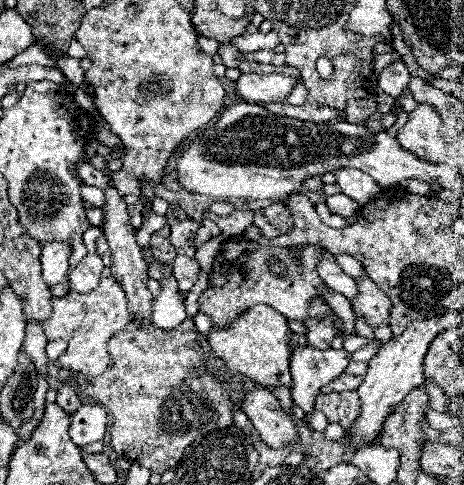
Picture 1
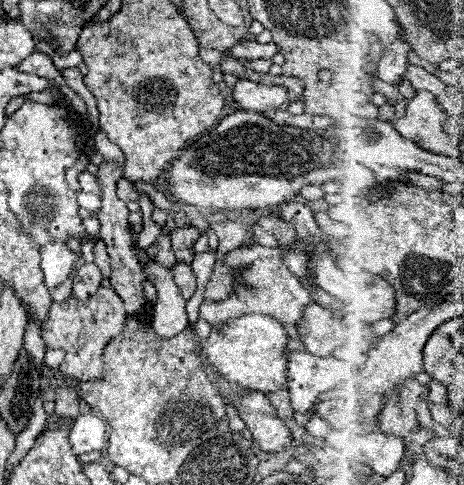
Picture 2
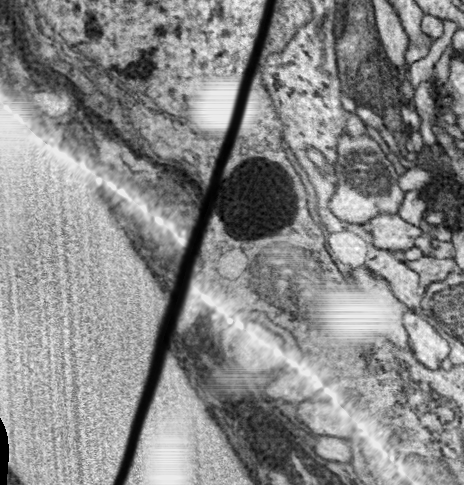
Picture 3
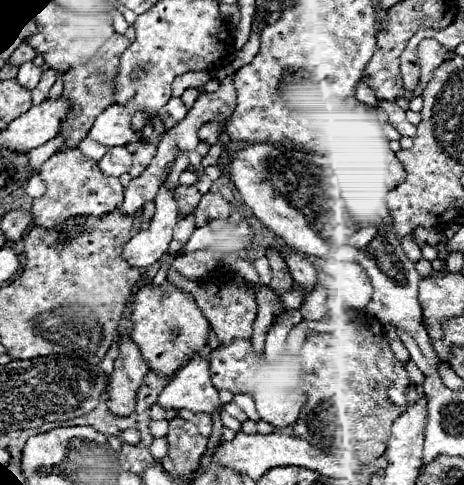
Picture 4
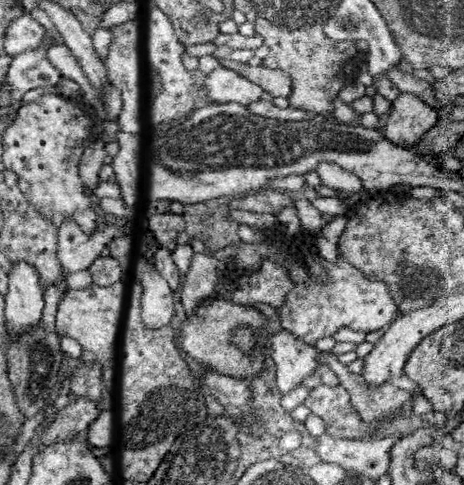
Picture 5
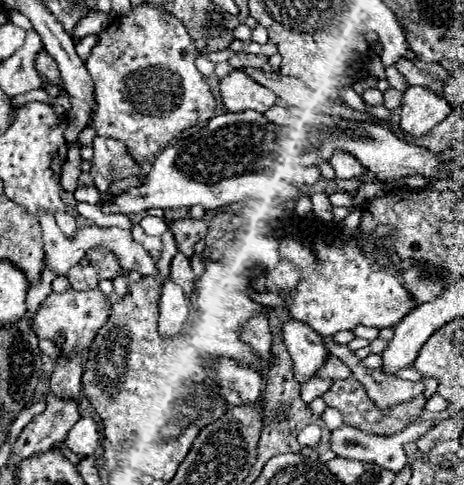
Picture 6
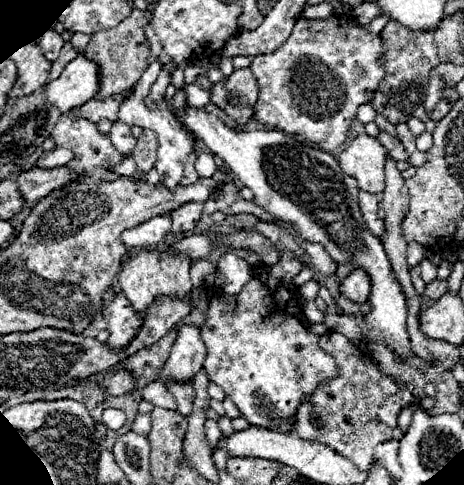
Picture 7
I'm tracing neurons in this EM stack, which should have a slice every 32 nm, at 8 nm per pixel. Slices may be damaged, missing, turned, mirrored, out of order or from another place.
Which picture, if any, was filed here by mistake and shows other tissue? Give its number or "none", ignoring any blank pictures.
3

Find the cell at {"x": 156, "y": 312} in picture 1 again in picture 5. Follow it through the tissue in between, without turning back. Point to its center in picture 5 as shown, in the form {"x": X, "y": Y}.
{"x": 158, "y": 302}

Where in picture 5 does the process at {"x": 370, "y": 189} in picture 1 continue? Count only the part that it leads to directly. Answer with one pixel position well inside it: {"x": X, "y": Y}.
{"x": 336, "y": 178}

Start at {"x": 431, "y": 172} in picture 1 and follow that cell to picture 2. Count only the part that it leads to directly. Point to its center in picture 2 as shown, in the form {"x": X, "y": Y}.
{"x": 248, "y": 163}

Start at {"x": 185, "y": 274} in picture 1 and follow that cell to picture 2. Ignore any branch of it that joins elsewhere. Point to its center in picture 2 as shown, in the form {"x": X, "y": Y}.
{"x": 184, "y": 277}

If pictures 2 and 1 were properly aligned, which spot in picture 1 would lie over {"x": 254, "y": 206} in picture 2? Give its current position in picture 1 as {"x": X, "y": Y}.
{"x": 255, "y": 197}

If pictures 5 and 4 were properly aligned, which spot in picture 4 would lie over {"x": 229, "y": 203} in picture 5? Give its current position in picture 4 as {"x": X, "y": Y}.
{"x": 274, "y": 238}

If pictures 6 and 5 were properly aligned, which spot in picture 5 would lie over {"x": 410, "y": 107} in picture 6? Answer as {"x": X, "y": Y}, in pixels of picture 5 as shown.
{"x": 398, "y": 113}

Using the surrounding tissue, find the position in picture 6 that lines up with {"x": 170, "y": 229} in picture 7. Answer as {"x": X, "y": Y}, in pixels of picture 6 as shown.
{"x": 183, "y": 291}

